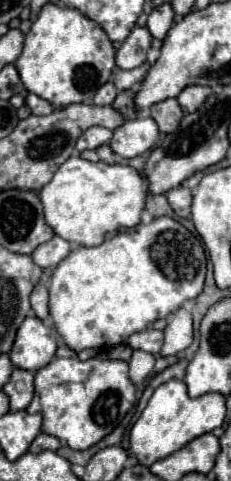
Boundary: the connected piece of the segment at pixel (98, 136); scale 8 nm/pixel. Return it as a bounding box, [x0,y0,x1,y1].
[76,126,112,152]

